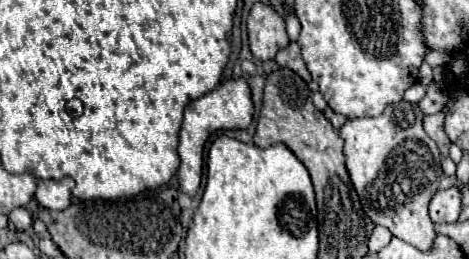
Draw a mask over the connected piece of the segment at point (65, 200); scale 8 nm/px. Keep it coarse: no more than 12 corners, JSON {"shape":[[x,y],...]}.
{"shape":[[71,178],[39,180],[35,198],[49,210],[71,204]]}

